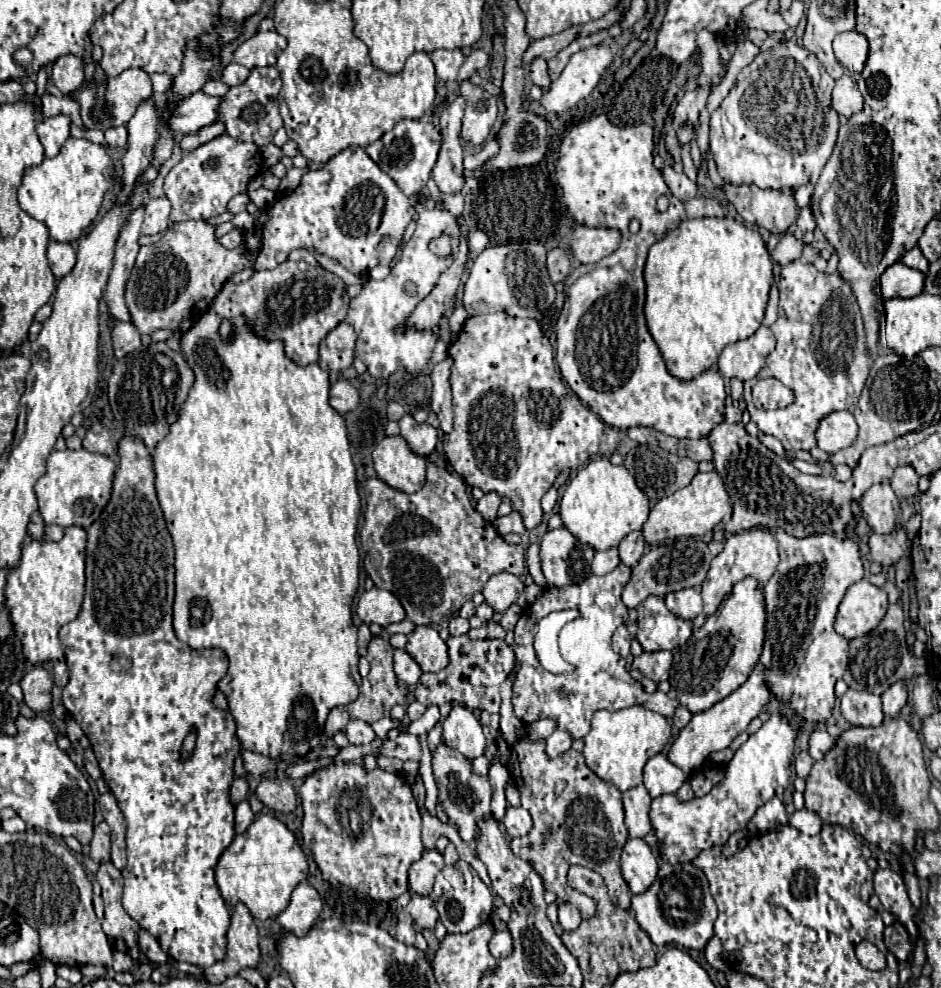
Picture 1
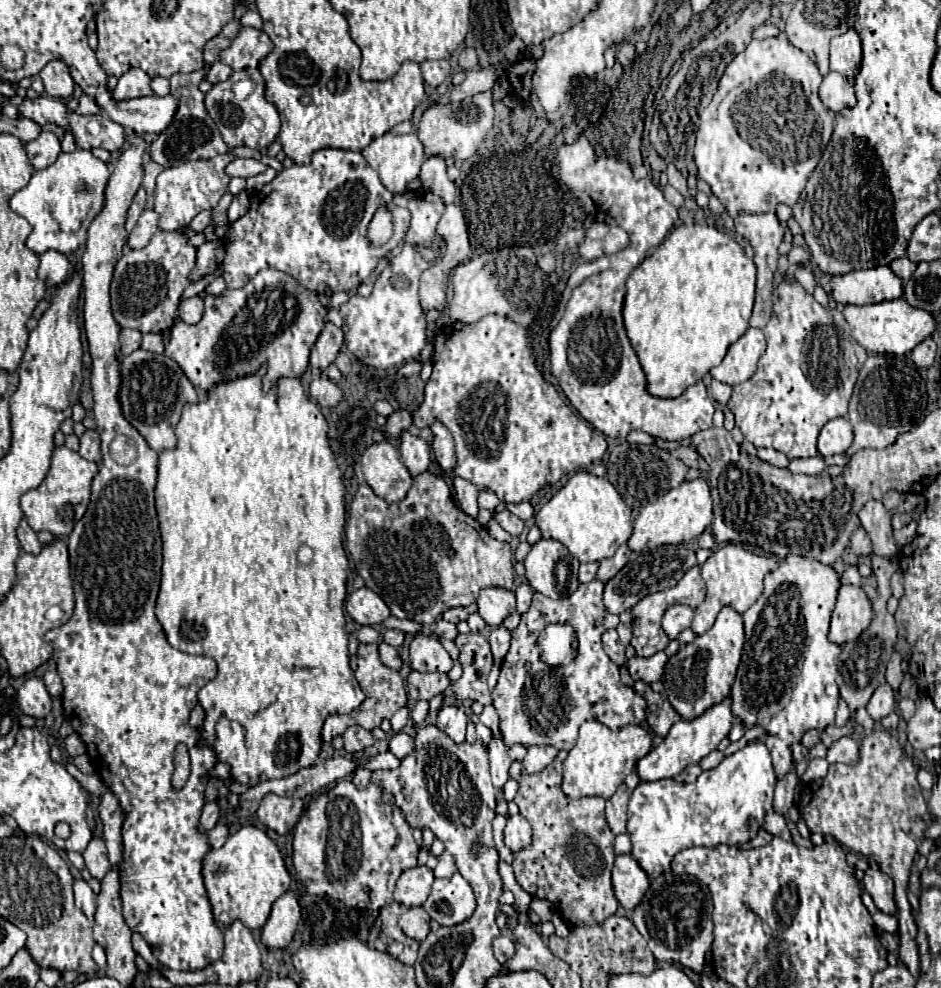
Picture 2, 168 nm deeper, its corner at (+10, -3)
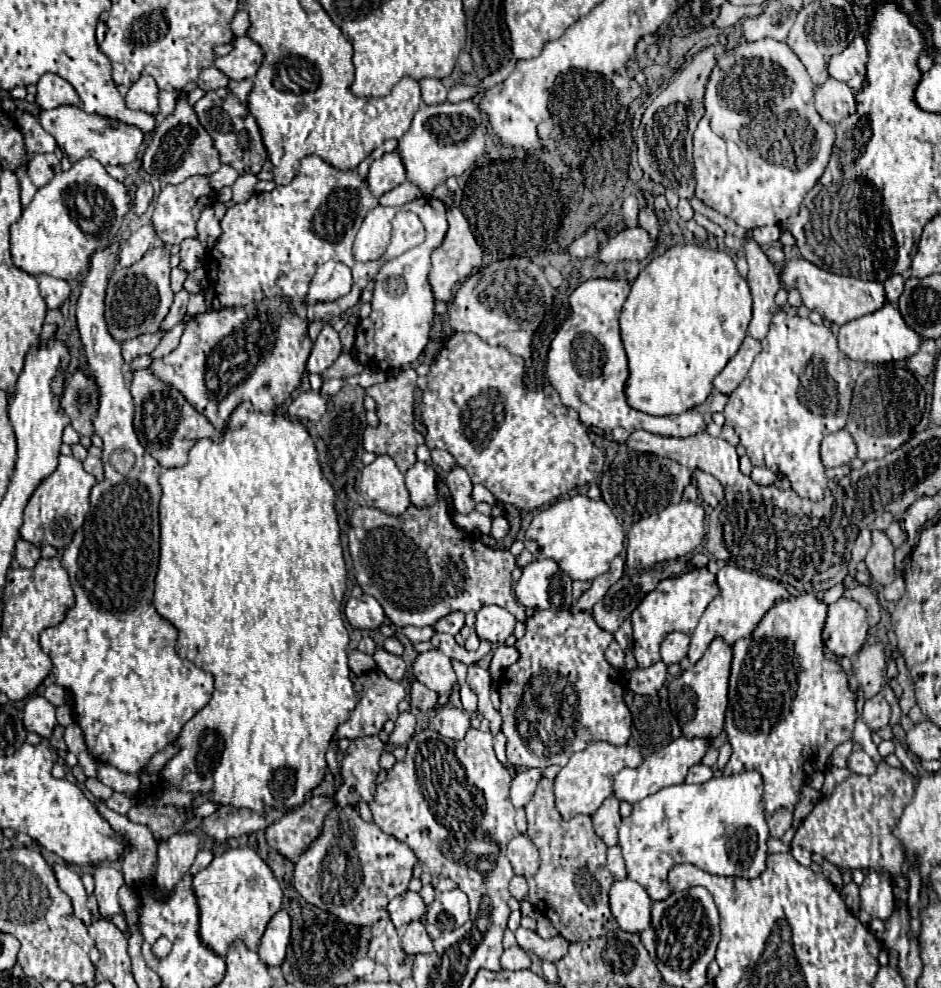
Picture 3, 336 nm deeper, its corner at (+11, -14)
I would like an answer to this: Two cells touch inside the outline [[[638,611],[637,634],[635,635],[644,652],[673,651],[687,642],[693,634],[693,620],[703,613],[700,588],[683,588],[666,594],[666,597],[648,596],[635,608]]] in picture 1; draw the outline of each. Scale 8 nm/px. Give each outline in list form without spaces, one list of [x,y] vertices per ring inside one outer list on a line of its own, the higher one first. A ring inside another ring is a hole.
[[[697,587],[683,588],[683,590],[666,594],[663,600],[668,610],[682,619],[693,621],[698,614],[703,613],[701,591]]]
[[[648,596],[635,608],[638,611],[637,634],[635,635],[644,652],[673,651],[687,642],[693,634],[693,621],[679,618],[665,606],[665,600],[659,596]]]

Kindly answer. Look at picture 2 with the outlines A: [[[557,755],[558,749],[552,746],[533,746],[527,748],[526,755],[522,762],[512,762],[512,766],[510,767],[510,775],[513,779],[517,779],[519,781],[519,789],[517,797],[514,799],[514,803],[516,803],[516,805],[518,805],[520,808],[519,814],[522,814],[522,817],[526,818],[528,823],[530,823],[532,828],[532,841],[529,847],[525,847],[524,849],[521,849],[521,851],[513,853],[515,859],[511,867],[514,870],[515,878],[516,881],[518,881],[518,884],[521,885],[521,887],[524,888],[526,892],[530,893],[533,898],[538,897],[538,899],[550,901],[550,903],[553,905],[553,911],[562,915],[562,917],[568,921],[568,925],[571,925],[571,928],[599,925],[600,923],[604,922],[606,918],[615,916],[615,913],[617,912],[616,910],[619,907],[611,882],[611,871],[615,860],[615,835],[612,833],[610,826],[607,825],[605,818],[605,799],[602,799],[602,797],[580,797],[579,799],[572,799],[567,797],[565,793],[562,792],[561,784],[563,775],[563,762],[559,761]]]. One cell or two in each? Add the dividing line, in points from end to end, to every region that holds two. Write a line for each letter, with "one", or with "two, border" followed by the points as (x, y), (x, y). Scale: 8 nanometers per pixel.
A: two, border (556, 758), (542, 770), (532, 774), (526, 774), (521, 770), (521, 762)

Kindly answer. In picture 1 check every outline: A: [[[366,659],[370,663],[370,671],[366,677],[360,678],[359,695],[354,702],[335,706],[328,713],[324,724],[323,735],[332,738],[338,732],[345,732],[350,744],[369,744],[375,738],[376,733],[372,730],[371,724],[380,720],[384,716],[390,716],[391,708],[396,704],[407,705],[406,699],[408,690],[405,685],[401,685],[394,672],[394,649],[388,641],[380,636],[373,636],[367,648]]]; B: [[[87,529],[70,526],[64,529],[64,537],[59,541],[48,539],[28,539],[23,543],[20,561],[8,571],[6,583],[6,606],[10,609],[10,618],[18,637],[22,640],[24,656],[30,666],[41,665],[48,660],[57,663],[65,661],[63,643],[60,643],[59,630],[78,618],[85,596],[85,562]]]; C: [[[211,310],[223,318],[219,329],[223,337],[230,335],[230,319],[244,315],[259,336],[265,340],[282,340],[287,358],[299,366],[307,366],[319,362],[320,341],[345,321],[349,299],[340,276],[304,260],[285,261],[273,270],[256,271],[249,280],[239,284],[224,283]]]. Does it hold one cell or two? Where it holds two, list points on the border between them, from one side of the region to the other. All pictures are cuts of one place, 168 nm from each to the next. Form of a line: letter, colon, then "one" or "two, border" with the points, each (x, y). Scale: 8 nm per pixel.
A: two, border (370, 725), (363, 720), (354, 718), (344, 727), (344, 730)
B: one
C: one

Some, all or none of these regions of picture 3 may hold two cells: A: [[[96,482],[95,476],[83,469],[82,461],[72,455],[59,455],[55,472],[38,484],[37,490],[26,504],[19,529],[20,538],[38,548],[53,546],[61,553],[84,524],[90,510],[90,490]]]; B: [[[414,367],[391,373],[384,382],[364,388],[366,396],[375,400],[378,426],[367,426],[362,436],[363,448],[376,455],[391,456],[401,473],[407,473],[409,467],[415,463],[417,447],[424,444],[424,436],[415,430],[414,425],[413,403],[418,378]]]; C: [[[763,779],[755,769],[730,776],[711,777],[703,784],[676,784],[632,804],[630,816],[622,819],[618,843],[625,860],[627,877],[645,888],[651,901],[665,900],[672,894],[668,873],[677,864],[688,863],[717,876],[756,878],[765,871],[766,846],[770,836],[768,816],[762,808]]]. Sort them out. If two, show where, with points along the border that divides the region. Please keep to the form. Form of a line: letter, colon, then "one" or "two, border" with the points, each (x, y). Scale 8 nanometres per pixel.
A: one
B: one
C: one

